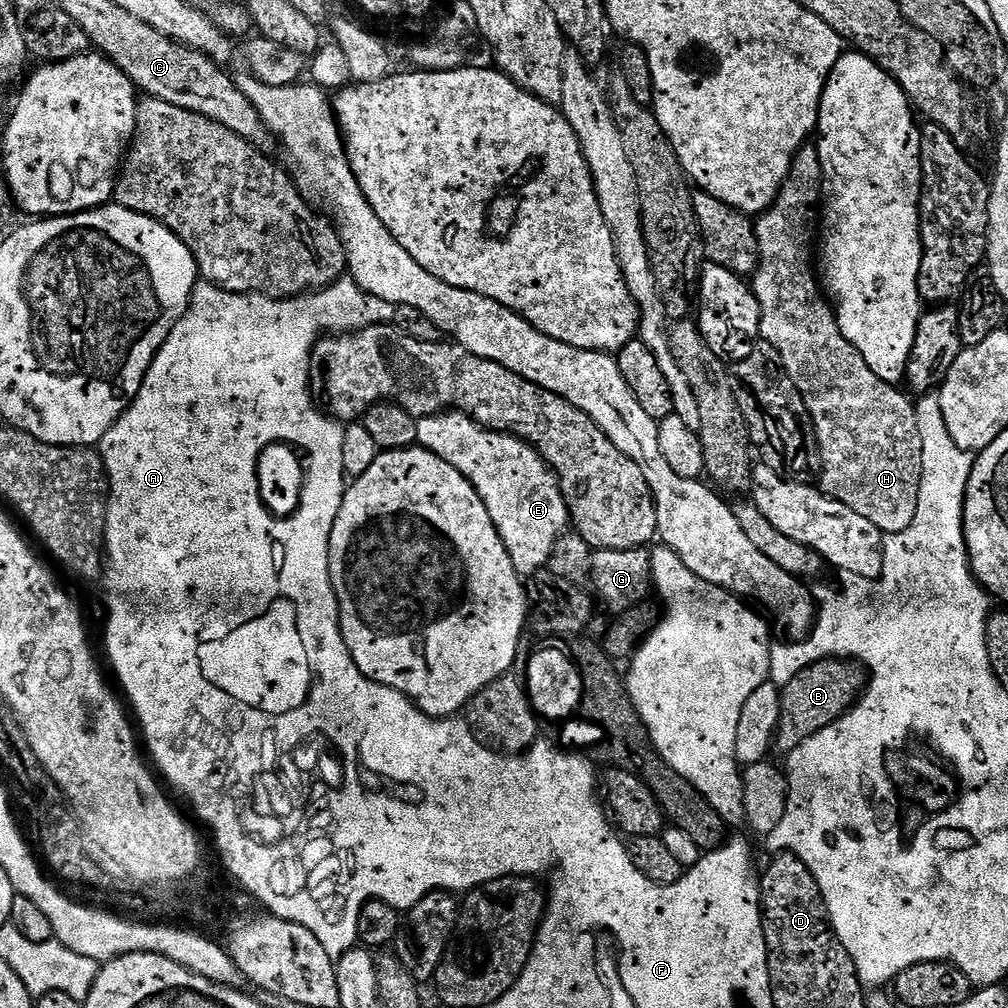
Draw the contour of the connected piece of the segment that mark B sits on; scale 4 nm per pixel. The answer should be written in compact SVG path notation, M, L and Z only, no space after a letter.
M820 660L794 674L794 678L790 678L790 682L780 688L780 717L774 737L775 751L781 754L792 752L802 746L806 738L826 730L826 726L836 720L841 720L865 687L865 669L851 660Z

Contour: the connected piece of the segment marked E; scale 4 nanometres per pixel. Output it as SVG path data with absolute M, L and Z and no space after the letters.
M449 410L439 416L422 416L416 425L416 444L438 454L442 462L450 462L478 490L478 498L490 510L490 522L494 522L514 570L522 578L531 578L547 569L555 543L570 528L568 507L552 467L525 440L483 428L464 412Z

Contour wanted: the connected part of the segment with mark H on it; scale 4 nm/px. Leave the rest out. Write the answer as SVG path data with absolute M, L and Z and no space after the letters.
M805 143L796 153L792 169L780 185L775 202L755 217L760 261L750 277L750 287L760 307L760 335L763 343L778 350L785 370L806 402L806 410L816 431L820 491L850 506L854 514L862 514L862 518L874 522L880 533L901 532L914 522L922 482L922 438L918 438L916 406L900 393L897 385L882 382L882 378L866 366L866 358L862 358L862 354L858 354L855 346L842 334L835 311L818 283L812 223L818 220L823 184L824 171L815 143Z

